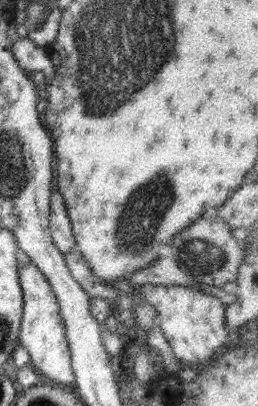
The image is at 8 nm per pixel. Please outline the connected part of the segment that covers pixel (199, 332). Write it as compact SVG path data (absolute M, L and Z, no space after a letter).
M139 285L138 291L157 311L159 328L163 331L173 356L181 362L203 368L213 362L213 355L229 340L229 331L225 322L227 304L213 295L198 289L179 286Z

